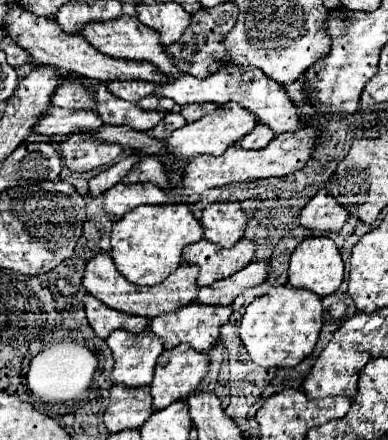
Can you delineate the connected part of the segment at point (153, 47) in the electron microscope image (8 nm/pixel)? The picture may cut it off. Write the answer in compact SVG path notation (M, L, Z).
M121 16L117 20L109 20L109 22L97 22L97 24L87 24L81 30L81 36L85 36L85 40L91 42L91 46L95 46L101 54L107 54L111 58L121 58L121 60L133 60L133 62L151 62L157 70L161 70L161 74L171 74L173 66L173 58L169 58L165 46L161 44L159 36L155 34L155 30L139 24L139 20L135 16Z

